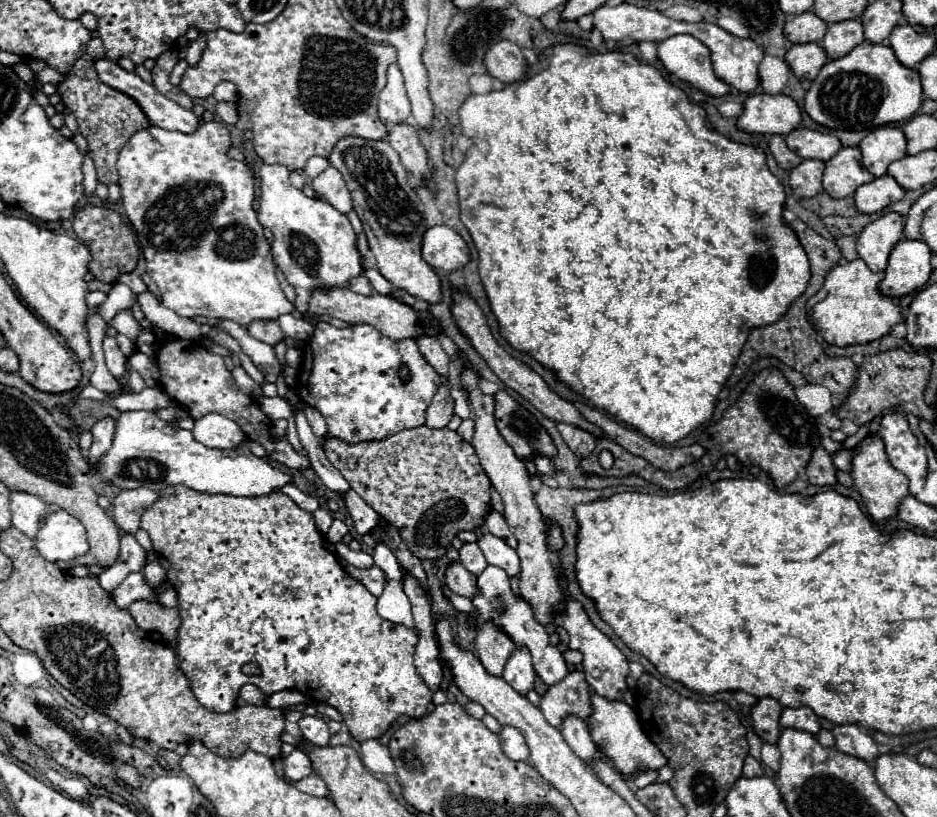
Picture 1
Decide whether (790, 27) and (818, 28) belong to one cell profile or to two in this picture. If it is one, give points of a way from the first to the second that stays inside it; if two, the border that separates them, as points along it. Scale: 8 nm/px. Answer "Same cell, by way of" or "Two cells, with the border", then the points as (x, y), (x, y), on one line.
Same cell, by way of (804, 30)

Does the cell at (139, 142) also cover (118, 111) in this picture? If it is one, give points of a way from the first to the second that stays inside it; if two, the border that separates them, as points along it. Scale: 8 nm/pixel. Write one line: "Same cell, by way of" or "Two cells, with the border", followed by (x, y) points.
Two cells, with the border (118, 183), (116, 163), (123, 146), (135, 132), (148, 128), (150, 125)

